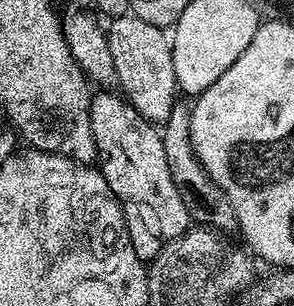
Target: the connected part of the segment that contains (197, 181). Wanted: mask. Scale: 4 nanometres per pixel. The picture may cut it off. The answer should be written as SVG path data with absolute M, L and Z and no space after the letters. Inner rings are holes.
M178 102L174 110L170 110L170 118L164 121L160 137L162 138L162 150L166 150L166 162L170 166L170 178L174 178L174 186L178 186L178 194L182 194L182 202L186 202L189 221L193 225L203 226L213 230L225 230L224 228L235 229L236 211L226 198L226 194L206 174L202 162L194 154L194 146L190 142L190 116L191 107L187 103Z

